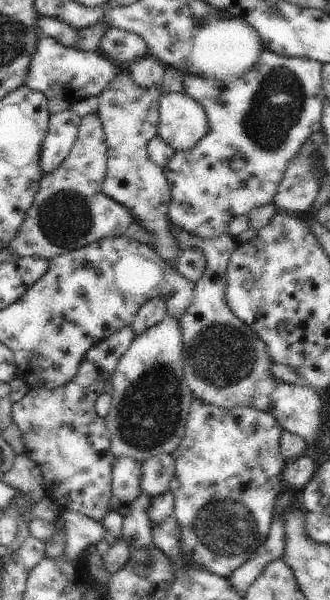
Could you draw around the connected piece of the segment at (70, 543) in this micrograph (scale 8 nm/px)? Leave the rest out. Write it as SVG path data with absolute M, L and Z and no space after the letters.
M61 509L57 517L62 518L62 525L68 529L66 549L63 556L71 564L80 558L82 551L87 549L88 546L95 546L104 539L103 522L95 522L84 514L69 509Z

